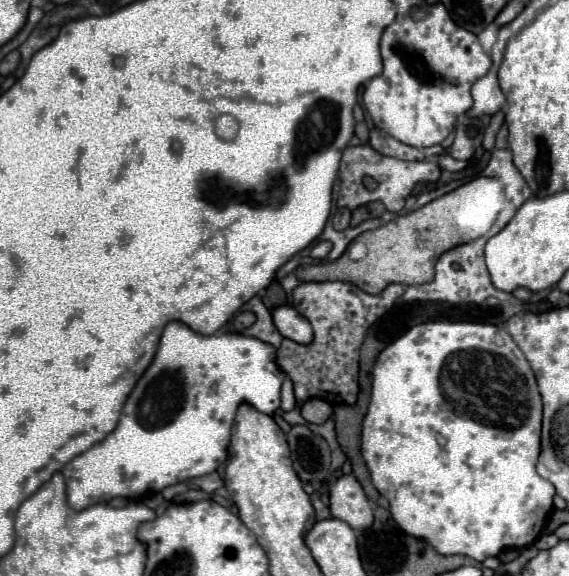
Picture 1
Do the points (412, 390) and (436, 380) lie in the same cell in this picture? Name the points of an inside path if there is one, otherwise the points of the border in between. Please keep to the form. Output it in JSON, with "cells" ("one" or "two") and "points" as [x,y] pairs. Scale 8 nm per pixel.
{"cells":"one","points":[[422,382]]}

